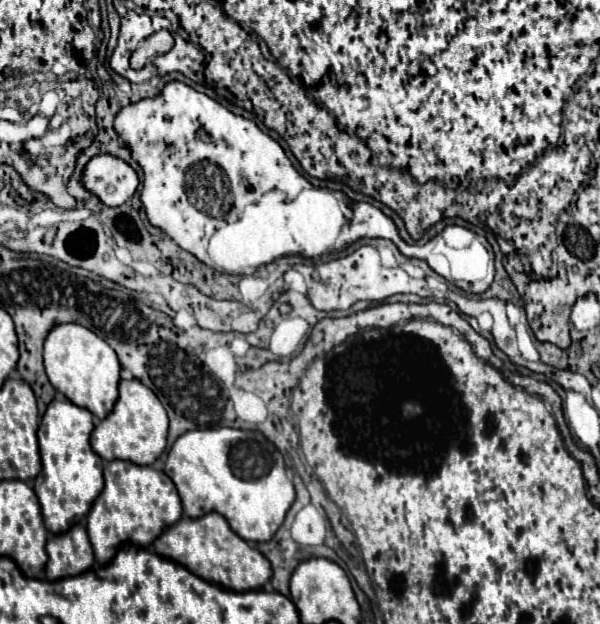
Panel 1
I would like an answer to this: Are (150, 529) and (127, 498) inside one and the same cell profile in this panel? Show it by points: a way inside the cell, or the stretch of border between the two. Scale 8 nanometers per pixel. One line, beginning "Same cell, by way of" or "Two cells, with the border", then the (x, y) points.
Same cell, by way of (144, 513)

